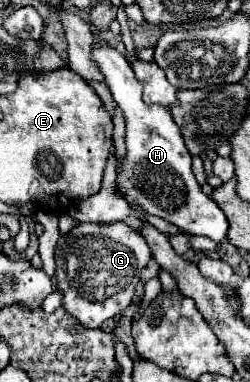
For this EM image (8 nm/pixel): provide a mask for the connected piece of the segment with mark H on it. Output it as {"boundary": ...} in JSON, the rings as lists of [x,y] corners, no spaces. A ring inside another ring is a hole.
{"boundary":[[[93,37],[91,61],[97,65],[99,73],[103,75],[117,107],[125,117],[125,147],[127,153],[121,159],[117,171],[117,193],[129,203],[141,207],[149,215],[157,215],[181,231],[205,235],[215,243],[225,241],[227,235],[227,219],[219,205],[207,197],[193,171],[191,171],[191,155],[183,143],[181,131],[171,119],[169,109],[159,105],[145,105],[141,99],[143,87],[135,79],[129,61],[117,53],[107,41]]]}

